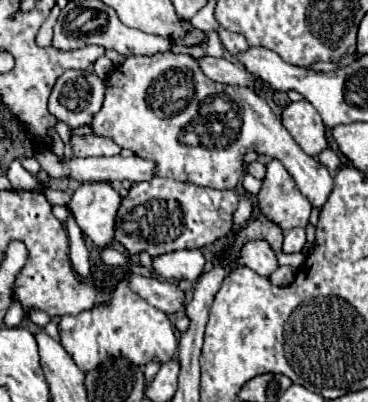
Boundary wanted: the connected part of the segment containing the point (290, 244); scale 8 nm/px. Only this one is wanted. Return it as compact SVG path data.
M294 228L294 230L288 230L284 232L284 248L282 252L284 254L294 254L294 252L300 252L306 244L306 238L304 238L304 228Z

